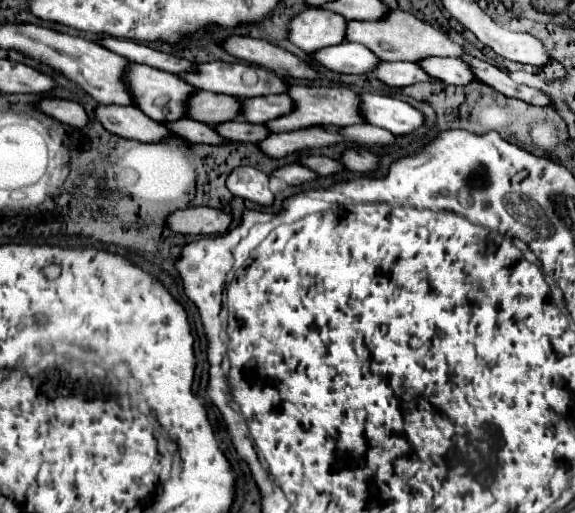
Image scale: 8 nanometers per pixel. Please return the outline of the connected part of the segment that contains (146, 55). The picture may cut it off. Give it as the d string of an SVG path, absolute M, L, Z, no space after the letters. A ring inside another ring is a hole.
M102 38L102 40L98 40L98 44L102 44L104 48L112 50L118 56L126 56L126 60L130 60L130 62L148 64L148 66L154 66L154 68L160 68L160 70L166 70L172 74L194 70L192 62L172 56L172 54L166 54L166 52L160 52L160 50L154 50L140 42L122 40L122 38Z

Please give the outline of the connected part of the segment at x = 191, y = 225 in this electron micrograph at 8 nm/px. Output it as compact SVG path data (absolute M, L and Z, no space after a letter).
M198 206L172 212L166 218L166 226L178 234L222 234L228 230L230 220L228 212Z

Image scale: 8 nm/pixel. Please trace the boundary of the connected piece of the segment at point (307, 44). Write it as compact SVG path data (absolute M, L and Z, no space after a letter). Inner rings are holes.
M306 8L288 22L288 40L300 50L312 54L320 48L342 42L346 20L334 12Z

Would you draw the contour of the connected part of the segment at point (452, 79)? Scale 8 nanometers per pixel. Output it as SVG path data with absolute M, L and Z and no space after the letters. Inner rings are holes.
M428 56L416 62L428 76L442 80L444 84L464 86L474 80L474 74L470 68L466 68L466 62L460 58L440 58L440 56Z

